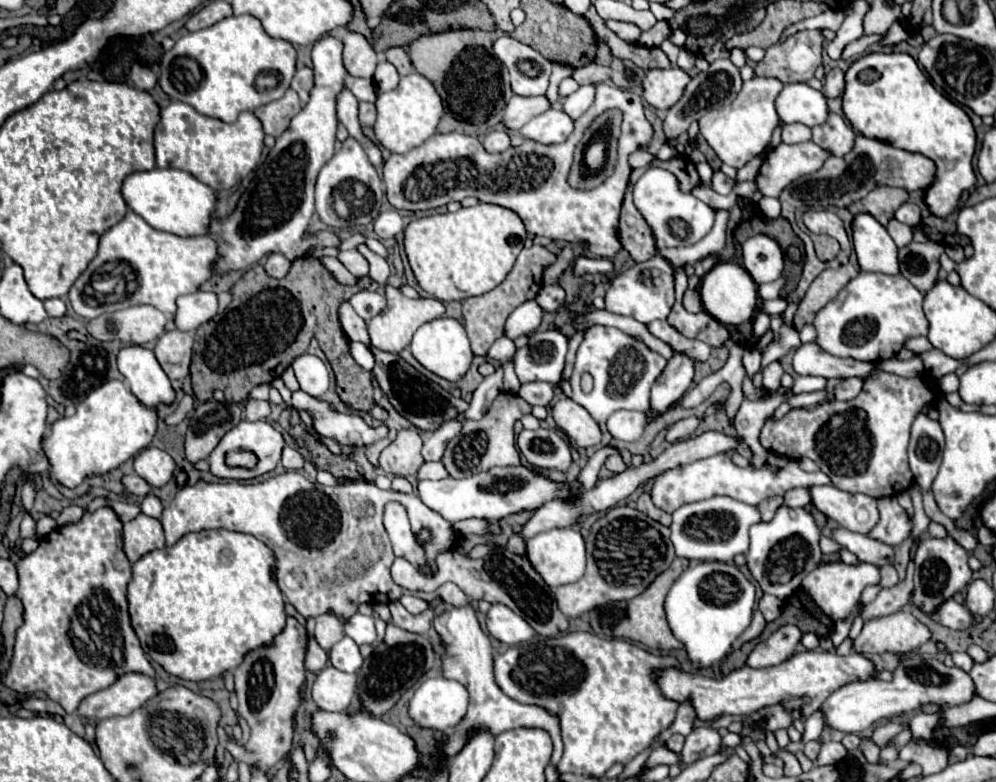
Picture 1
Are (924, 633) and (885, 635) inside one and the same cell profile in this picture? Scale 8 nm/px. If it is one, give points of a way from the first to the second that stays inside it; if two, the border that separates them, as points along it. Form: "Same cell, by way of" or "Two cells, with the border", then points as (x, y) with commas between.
Same cell, by way of (904, 635)

